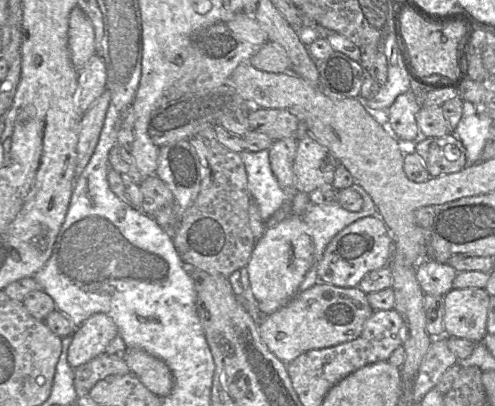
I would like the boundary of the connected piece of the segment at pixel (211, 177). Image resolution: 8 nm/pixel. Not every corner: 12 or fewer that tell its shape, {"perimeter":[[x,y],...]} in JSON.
{"perimeter":[[203,124],[200,192],[170,235],[187,267],[229,278],[257,241],[239,153]]}

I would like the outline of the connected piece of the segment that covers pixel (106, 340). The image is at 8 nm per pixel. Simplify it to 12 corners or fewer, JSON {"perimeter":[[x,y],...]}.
{"perimeter":[[91,315],[72,334],[74,369],[105,353],[117,335],[111,317]]}

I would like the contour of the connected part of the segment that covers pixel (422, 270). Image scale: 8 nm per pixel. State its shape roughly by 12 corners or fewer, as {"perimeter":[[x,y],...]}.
{"perimeter":[[422,259],[416,278],[425,294],[446,295],[457,271]]}

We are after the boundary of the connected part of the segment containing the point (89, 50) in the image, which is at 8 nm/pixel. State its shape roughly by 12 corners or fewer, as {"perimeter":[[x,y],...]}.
{"perimeter":[[78,6],[69,14],[68,50],[80,70],[96,53],[93,26]]}

